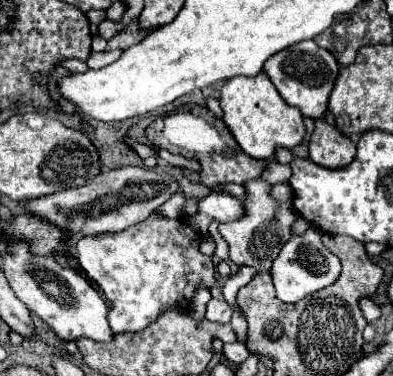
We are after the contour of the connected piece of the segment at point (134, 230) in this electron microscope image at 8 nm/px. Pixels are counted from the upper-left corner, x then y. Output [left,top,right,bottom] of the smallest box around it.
[76,215,214,333]

